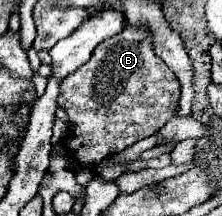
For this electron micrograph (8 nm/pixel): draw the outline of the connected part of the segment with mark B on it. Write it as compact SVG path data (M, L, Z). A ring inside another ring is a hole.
M123 28L113 38L101 42L93 50L89 62L85 62L81 68L65 76L61 82L61 94L57 98L57 106L63 108L69 118L69 134L65 138L65 150L81 168L99 164L105 158L123 152L125 148L133 146L143 138L153 136L159 128L163 128L175 116L175 110L179 110L179 96L181 96L179 80L169 70L169 66L155 56L149 32L139 28Z

